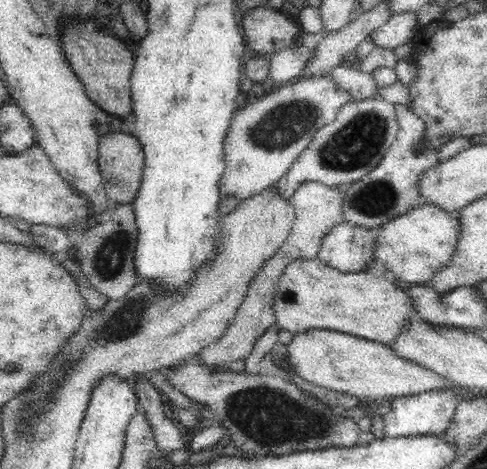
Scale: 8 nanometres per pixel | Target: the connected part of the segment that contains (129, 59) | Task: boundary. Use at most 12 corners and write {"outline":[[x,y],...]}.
{"outline":[[67,21],[62,52],[88,98],[133,114],[135,54],[92,21]]}

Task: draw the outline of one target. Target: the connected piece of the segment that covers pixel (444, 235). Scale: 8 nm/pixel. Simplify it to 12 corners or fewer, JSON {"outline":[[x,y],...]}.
{"outline":[[426,203],[377,229],[374,260],[404,284],[450,264],[456,213]]}

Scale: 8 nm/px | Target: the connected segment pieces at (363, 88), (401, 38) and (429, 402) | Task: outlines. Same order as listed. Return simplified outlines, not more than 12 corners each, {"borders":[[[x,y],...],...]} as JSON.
{"borders":[[[340,64],[326,76],[354,100],[382,98],[372,74]],[[392,15],[369,34],[374,48],[394,51],[412,40],[418,16]],[[451,392],[389,399],[390,439],[441,436],[454,416]]]}

